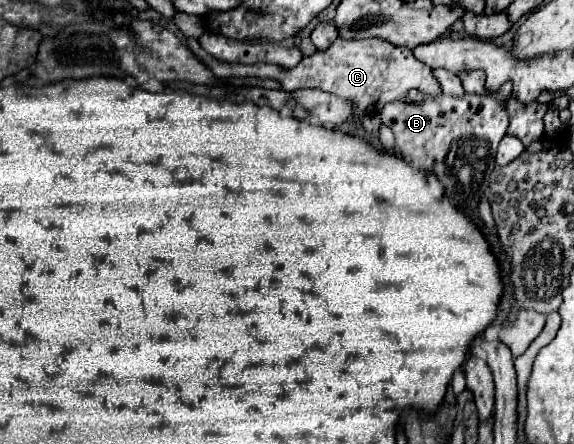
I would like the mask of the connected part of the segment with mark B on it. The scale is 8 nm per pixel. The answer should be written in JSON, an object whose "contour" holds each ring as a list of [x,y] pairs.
{"contour":[[[505,84],[499,92],[491,92],[491,98],[467,94],[465,98],[453,98],[453,96],[427,96],[417,90],[407,94],[409,102],[391,102],[381,110],[381,120],[385,126],[389,126],[395,134],[399,156],[407,160],[411,166],[415,166],[419,172],[433,174],[445,188],[445,196],[451,198],[451,202],[463,212],[463,214],[475,214],[479,208],[479,202],[489,188],[489,176],[495,168],[495,152],[499,140],[507,134],[507,112],[505,104],[511,94],[511,84]]]}

